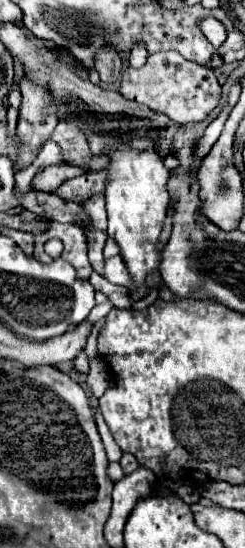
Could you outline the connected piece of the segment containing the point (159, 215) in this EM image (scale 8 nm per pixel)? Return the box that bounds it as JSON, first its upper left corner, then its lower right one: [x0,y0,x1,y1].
[105,147,169,287]

